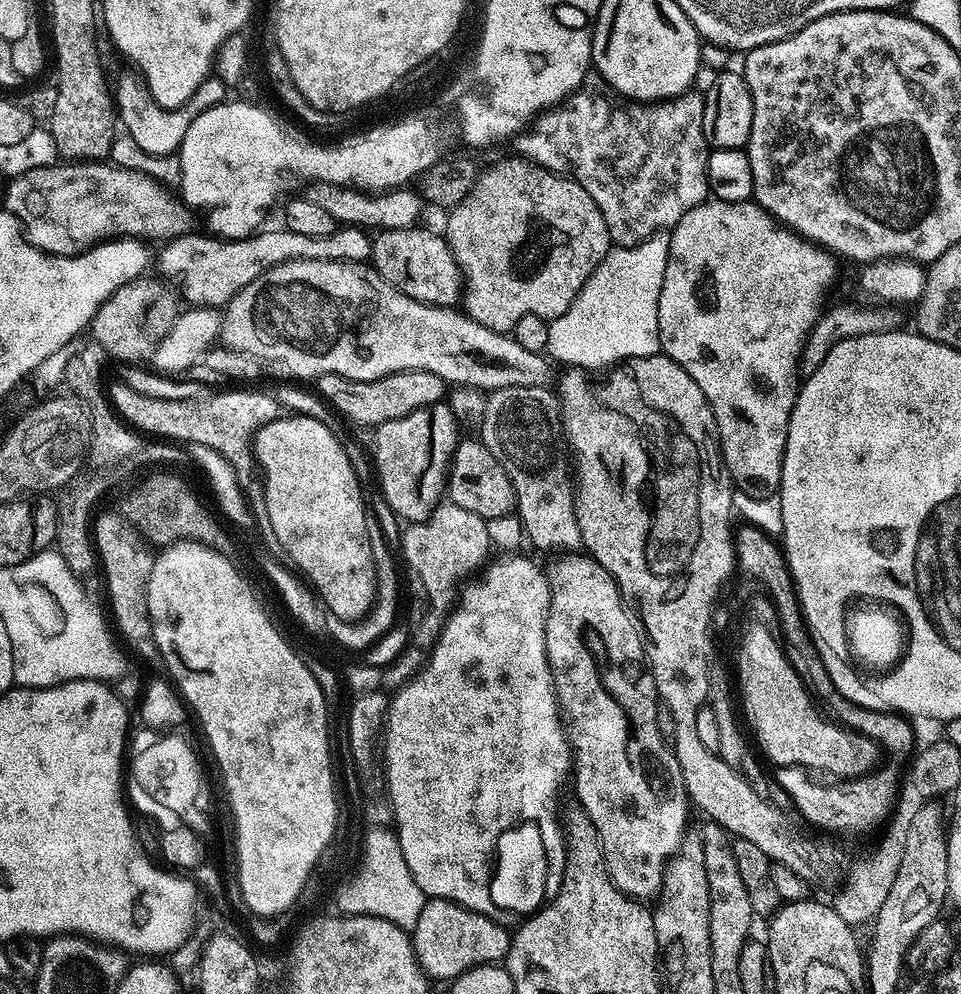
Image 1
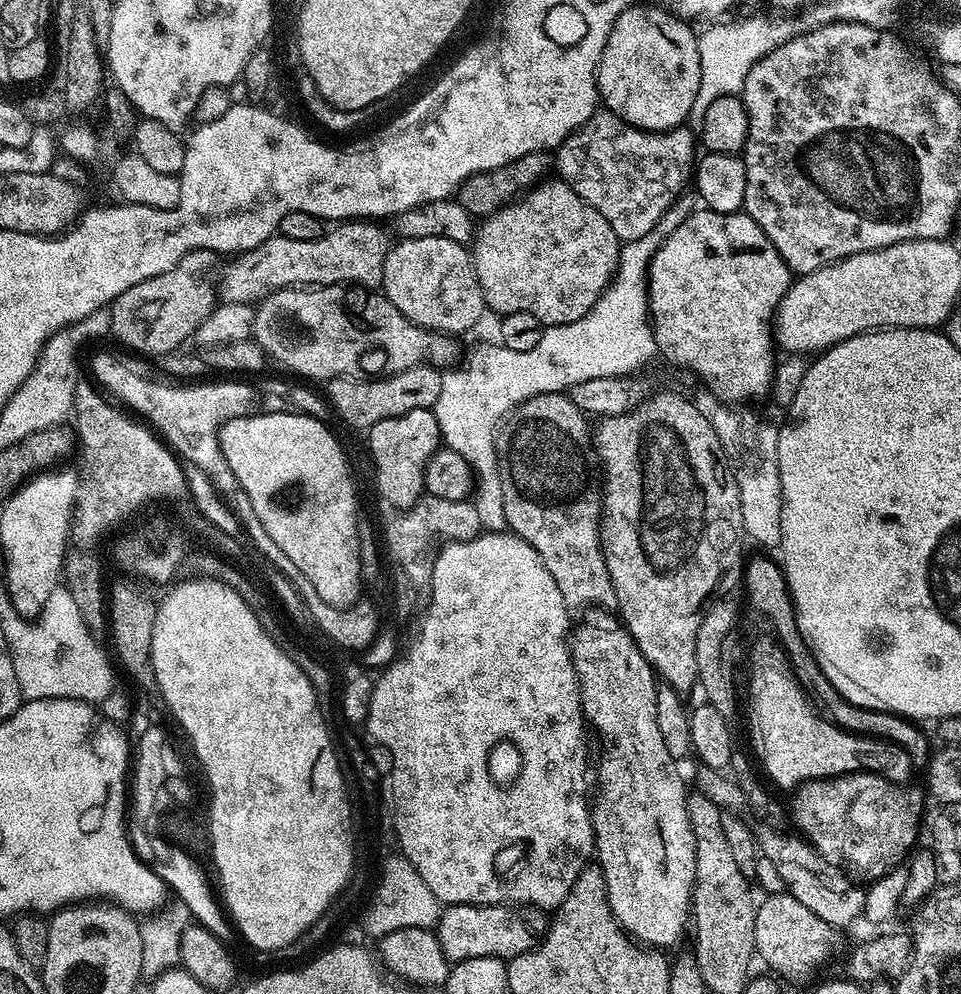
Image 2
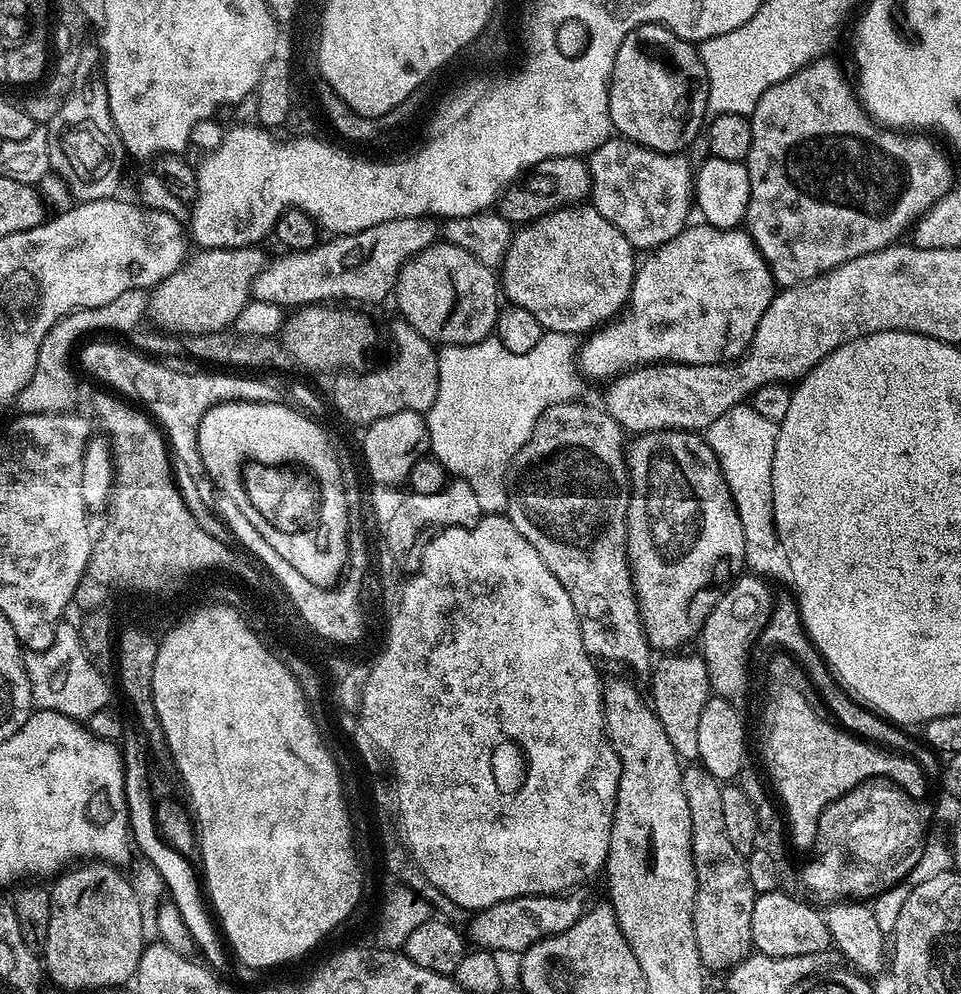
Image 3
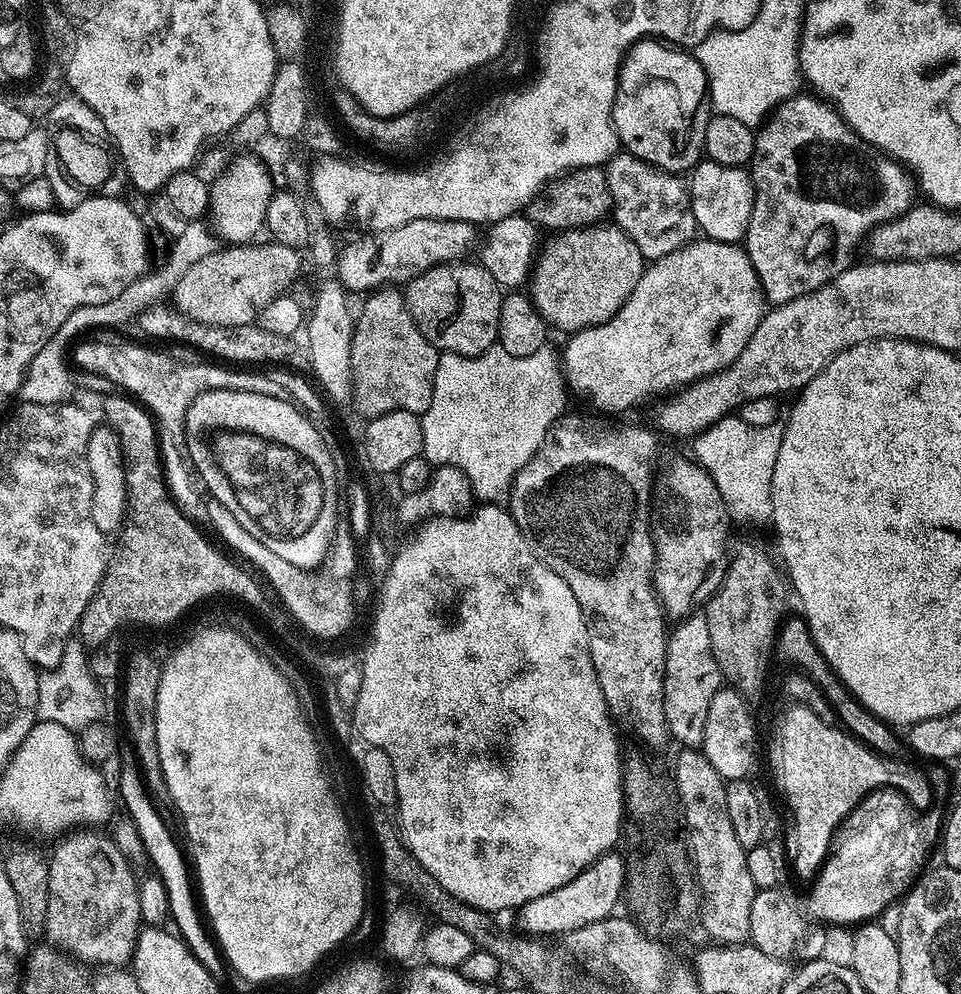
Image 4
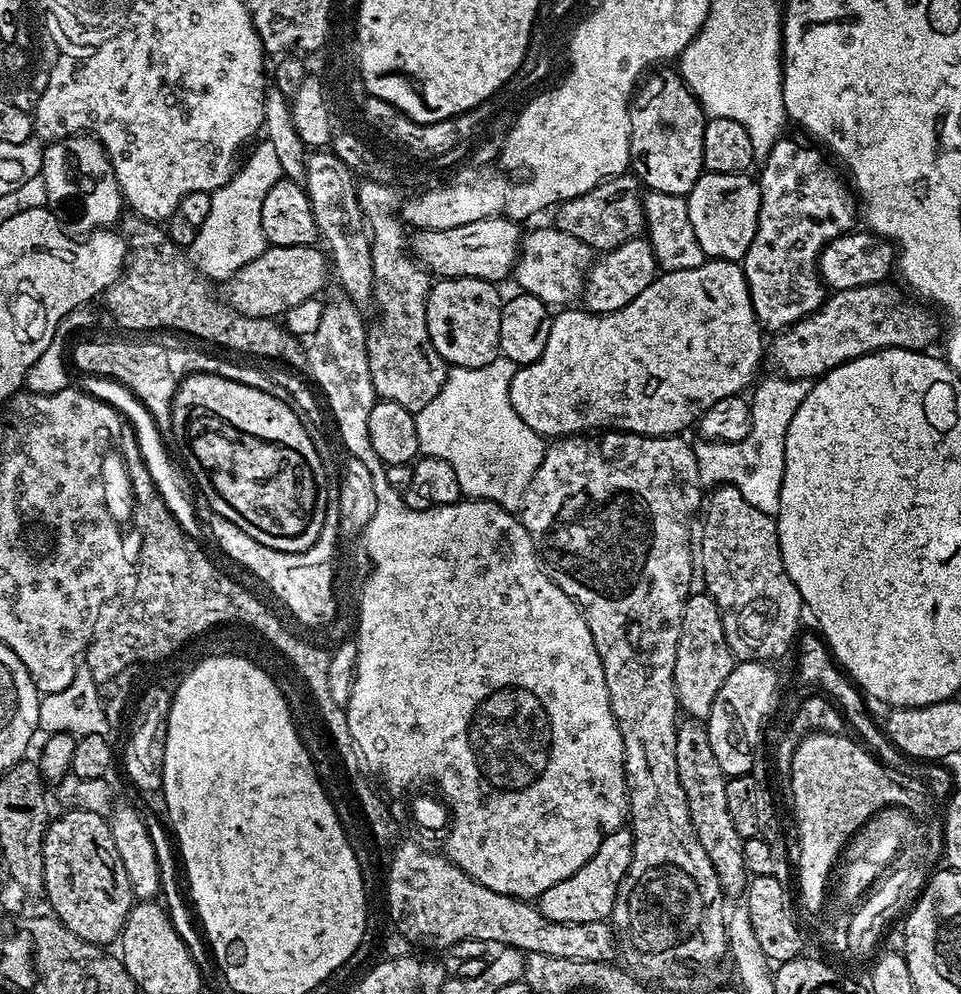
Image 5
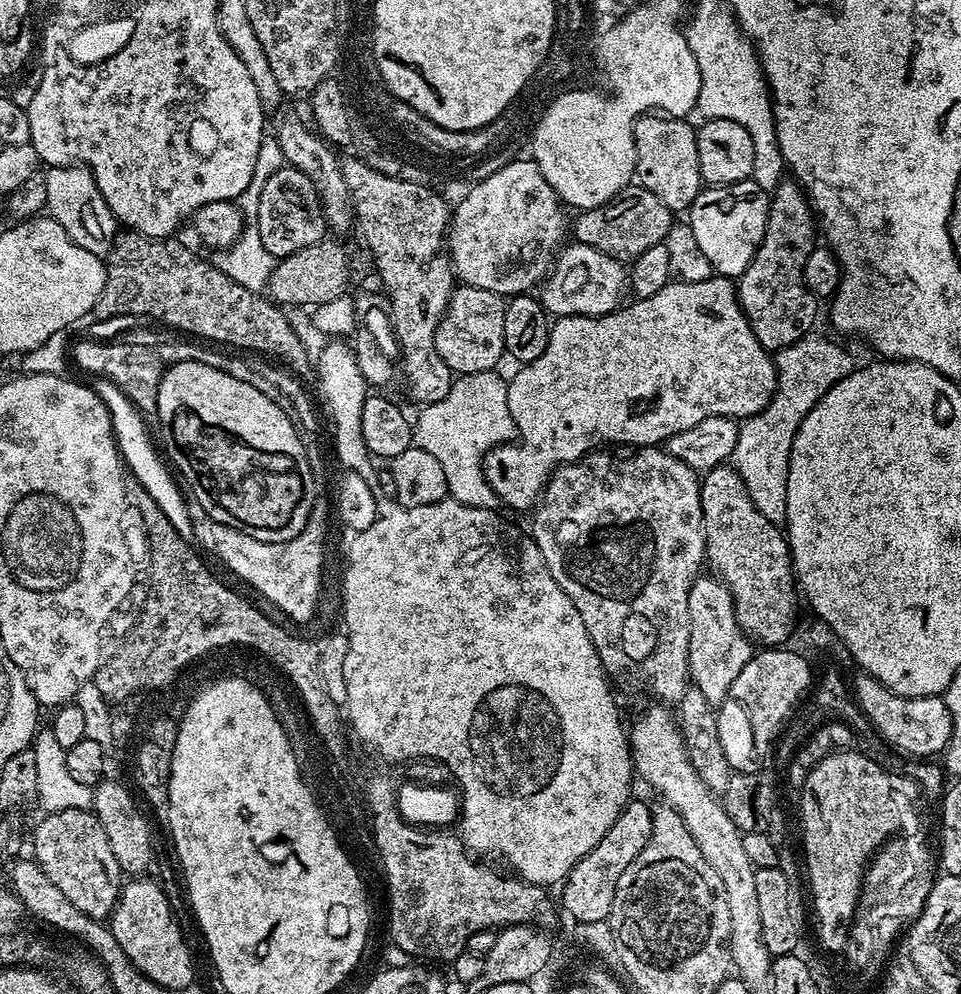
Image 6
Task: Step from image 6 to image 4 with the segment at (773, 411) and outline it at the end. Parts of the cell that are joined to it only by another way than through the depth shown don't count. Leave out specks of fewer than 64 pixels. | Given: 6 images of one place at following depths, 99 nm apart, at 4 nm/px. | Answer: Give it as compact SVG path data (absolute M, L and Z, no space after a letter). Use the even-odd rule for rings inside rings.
M730 414L722 420L716 420L705 432L699 432L691 441L695 463L708 472L722 498L725 509L736 516L746 516L750 520L767 521L772 515L772 475L774 462L778 462L778 446L782 446L784 425L775 422L770 425L755 428Z

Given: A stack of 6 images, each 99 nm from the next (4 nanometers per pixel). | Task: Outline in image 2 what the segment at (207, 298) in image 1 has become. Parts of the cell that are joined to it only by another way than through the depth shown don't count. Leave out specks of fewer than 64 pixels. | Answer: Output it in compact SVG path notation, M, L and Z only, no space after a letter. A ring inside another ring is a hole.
M367 220L340 222L333 230L310 242L297 242L282 235L271 236L262 246L249 252L239 253L236 260L218 276L218 296L223 303L255 305L272 293L283 288L301 286L327 286L342 284L359 286L369 290L382 285L382 270L386 266L390 239L381 225Z

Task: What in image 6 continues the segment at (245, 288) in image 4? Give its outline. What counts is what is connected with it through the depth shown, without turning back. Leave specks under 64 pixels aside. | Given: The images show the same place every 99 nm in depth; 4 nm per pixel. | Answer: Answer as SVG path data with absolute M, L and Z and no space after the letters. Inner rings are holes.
M331 238L319 240L314 246L306 246L294 254L283 257L277 263L276 269L272 271L272 277L268 279L266 289L267 295L281 306L289 306L288 304L296 304L292 306L308 306L304 304L317 306L322 303L328 303L331 299L343 296L348 291L348 252L338 241L331 240Z

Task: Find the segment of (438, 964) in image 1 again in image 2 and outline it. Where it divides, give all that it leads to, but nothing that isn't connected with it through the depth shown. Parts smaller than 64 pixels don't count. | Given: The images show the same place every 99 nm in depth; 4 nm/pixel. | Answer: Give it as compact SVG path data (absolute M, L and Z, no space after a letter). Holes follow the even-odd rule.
M453 904L445 907L434 931L448 961L489 956L507 962L535 948L548 931L549 917L539 908L528 906L521 910L510 907L503 904Z

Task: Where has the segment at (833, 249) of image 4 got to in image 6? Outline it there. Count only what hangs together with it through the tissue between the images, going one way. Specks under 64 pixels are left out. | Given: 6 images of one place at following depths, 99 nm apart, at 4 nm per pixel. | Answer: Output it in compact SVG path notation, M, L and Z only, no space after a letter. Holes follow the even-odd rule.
M785 179L768 201L766 234L750 266L738 278L740 305L754 330L754 338L769 353L775 354L813 331L818 300L804 285L804 267L817 244L818 220L814 209L795 179Z

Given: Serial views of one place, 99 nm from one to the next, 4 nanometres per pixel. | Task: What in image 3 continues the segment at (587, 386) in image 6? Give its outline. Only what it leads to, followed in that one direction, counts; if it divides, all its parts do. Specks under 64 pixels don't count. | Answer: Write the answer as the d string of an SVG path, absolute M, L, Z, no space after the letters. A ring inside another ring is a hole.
M697 222L693 228L692 225L685 226L677 236L645 256L648 257L645 260L643 257L642 263L637 267L626 311L595 329L585 339L589 340L579 345L579 371L589 381L608 382L625 375L629 370L661 362L723 364L743 356L774 295L772 272L747 231L740 228L715 228Z

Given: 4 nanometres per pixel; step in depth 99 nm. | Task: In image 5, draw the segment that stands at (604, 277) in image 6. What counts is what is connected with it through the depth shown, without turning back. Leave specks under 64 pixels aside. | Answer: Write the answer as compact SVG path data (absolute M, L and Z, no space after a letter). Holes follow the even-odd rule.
M549 226L549 228L536 228L533 232L525 231L520 241L514 281L516 280L520 292L529 292L543 304L568 306L581 299L593 259L593 249L578 242L574 234L566 234L558 227Z

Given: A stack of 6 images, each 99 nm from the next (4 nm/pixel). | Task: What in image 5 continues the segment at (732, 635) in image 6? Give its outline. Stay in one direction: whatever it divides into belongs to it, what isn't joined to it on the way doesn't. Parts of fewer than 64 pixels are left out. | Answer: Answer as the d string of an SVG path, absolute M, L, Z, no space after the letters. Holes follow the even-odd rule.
M707 591L691 593L682 610L682 634L678 638L678 654L674 662L674 694L679 711L693 720L707 721L710 706L722 682L730 678L734 657L726 642L726 630L722 630L722 614Z

